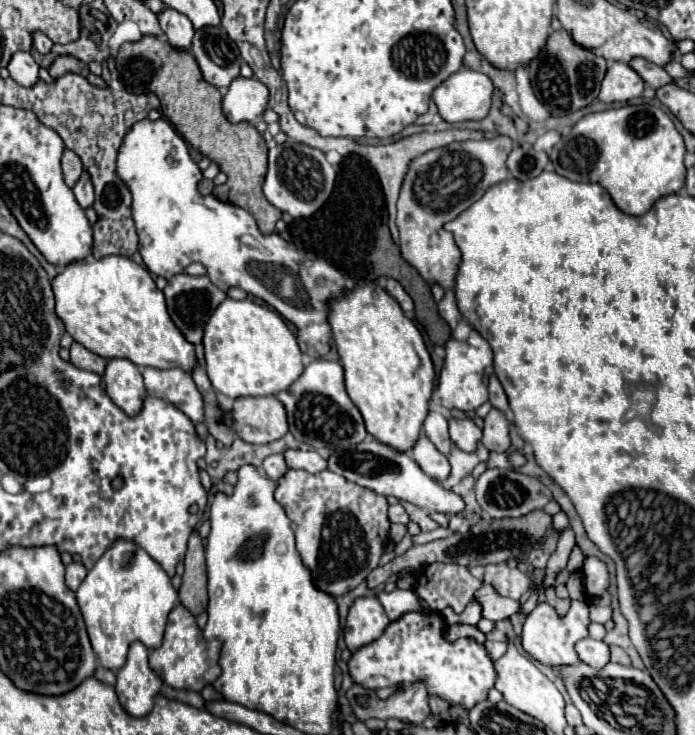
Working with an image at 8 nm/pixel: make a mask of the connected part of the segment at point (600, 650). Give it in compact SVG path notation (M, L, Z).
M592 637L580 639L576 643L576 653L580 655L582 663L586 663L590 667L596 667L596 669L602 669L610 661L608 645L604 641L596 641Z

